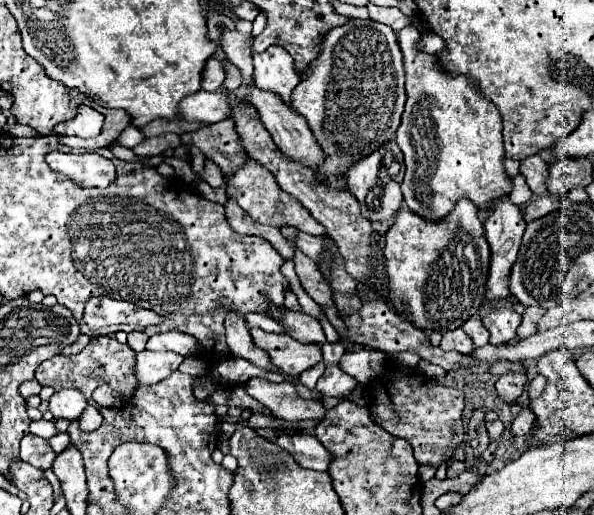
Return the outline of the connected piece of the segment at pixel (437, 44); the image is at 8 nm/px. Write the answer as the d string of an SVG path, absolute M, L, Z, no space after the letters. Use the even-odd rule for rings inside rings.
M422 33L420 41L416 43L416 49L422 53L438 53L442 49L442 39L436 33Z

